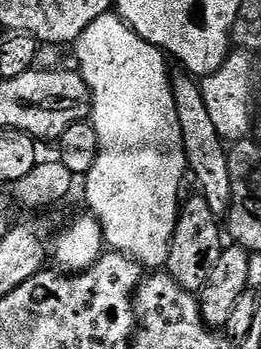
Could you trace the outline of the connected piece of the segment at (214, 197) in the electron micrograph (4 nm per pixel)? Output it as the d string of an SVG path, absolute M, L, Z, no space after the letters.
M181 73L171 78L173 89L173 101L176 102L176 113L180 125L180 131L184 141L186 164L191 176L195 177L199 192L205 197L208 207L214 216L219 219L225 218L230 211L231 199L235 194L235 184L231 177L230 158L227 146L220 138L213 122L209 119L208 109L205 108L202 88L197 80Z

